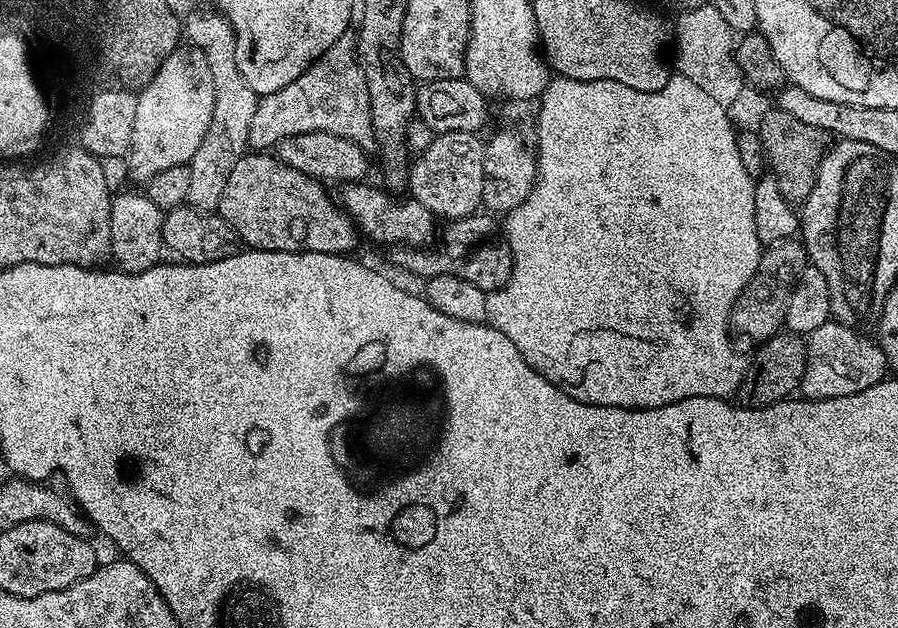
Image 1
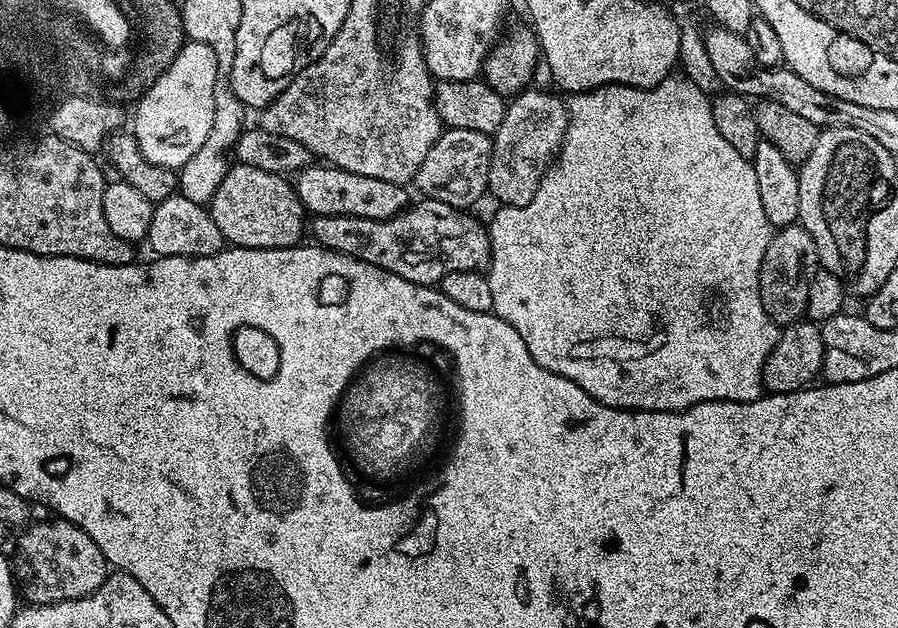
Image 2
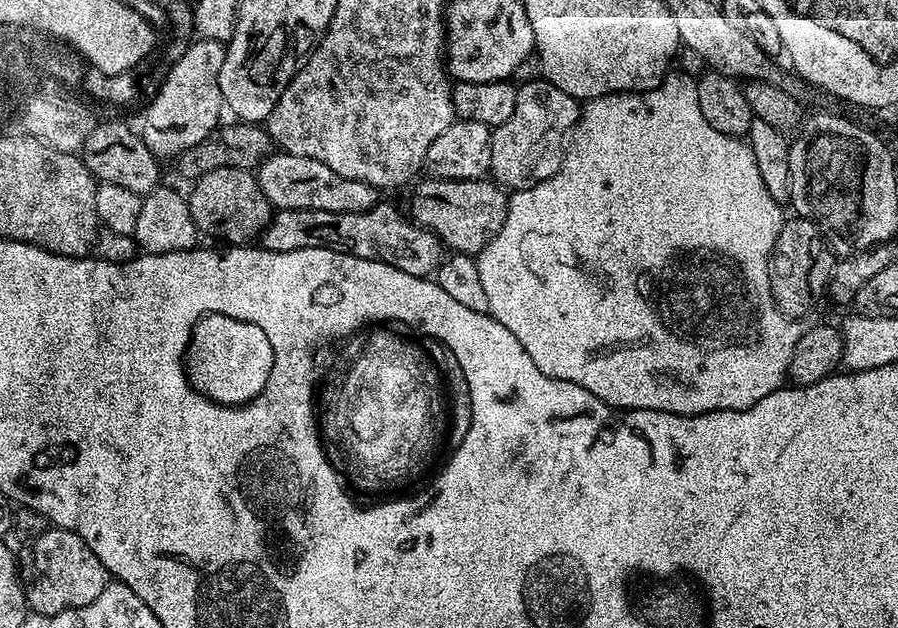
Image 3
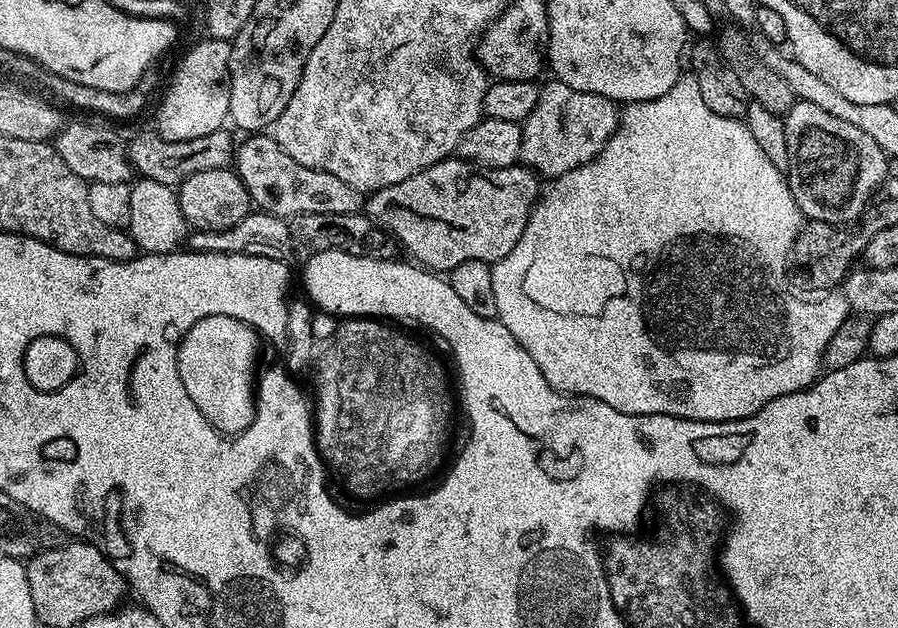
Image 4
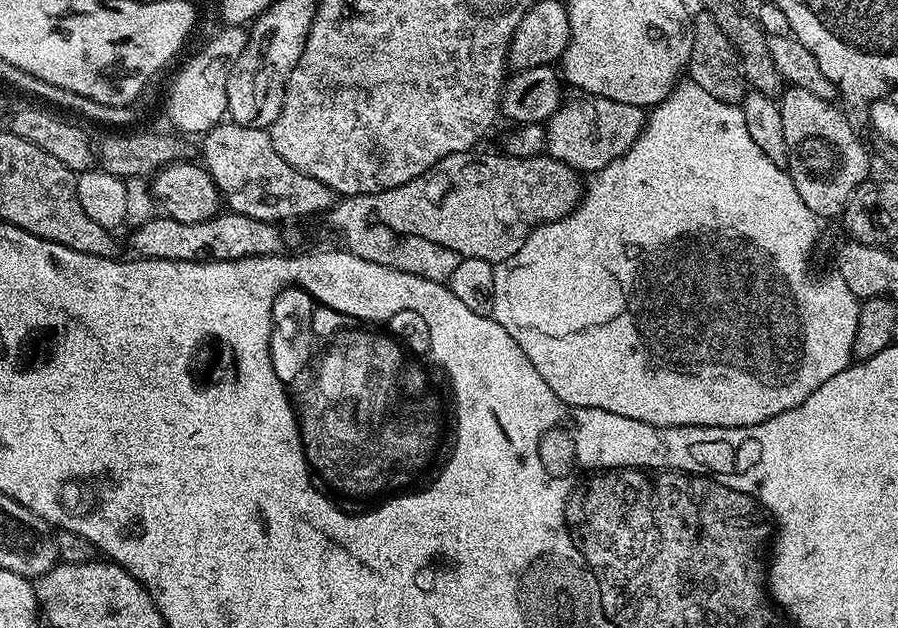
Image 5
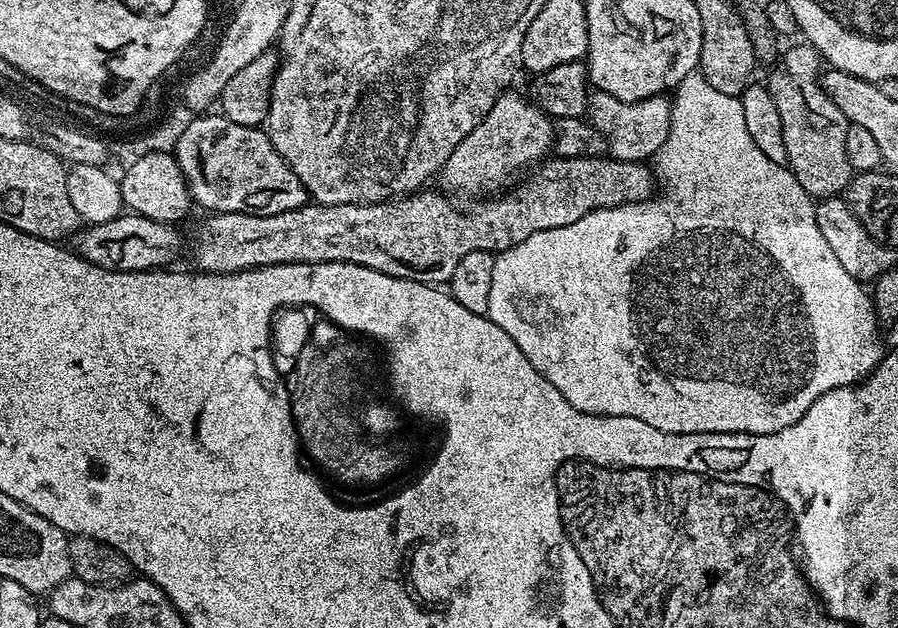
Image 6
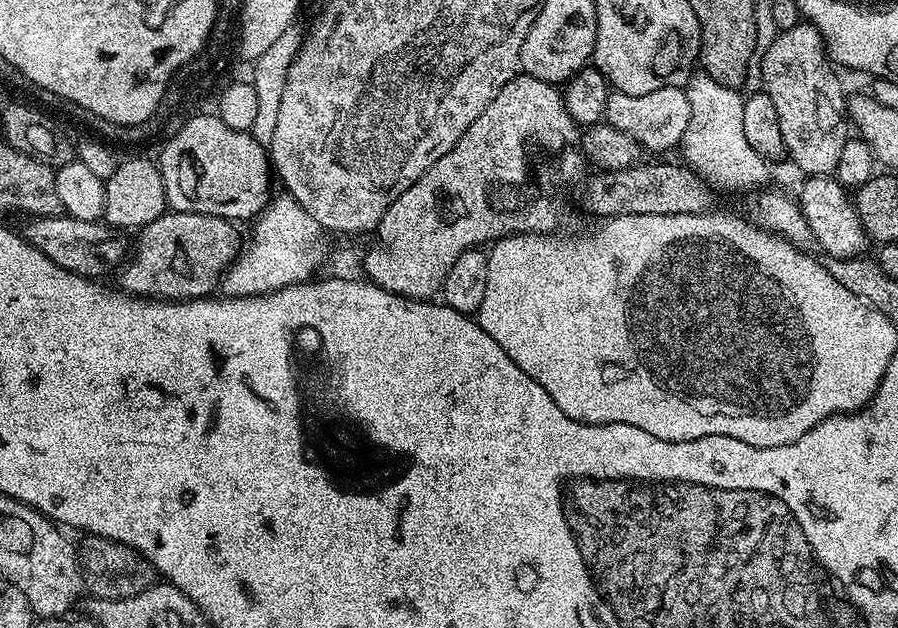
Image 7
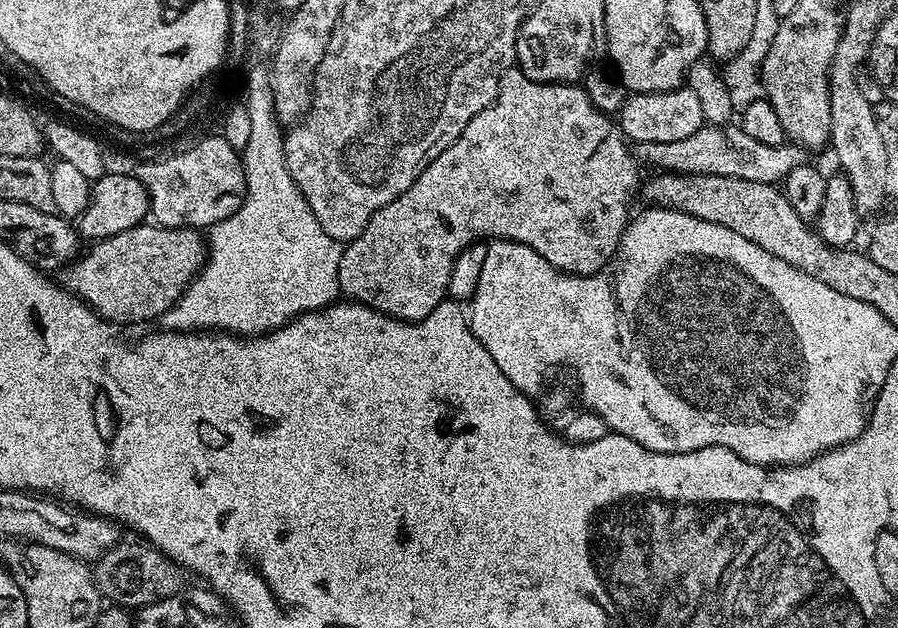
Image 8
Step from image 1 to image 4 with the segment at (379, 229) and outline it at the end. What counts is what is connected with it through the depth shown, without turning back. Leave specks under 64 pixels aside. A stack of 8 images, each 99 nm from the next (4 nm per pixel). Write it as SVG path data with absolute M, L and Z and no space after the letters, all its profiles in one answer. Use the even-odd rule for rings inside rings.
M252 134L239 141L234 152L234 171L246 186L248 199L259 211L275 216L301 216L302 214L350 214L365 207L365 197L354 186L334 178L326 170L314 170L294 162L271 135Z

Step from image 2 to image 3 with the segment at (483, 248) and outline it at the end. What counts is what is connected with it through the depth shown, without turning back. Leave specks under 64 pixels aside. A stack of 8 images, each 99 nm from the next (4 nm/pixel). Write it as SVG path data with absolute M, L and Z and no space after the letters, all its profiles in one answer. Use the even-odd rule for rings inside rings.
M377 203L368 212L331 212L330 210L298 210L290 208L275 213L271 223L258 237L259 247L271 252L289 252L290 250L310 250L311 248L329 248L335 252L348 252L351 256L380 260L383 264L406 270L406 274L431 277L446 259L446 245L428 228L423 228L415 220L404 216L392 204Z

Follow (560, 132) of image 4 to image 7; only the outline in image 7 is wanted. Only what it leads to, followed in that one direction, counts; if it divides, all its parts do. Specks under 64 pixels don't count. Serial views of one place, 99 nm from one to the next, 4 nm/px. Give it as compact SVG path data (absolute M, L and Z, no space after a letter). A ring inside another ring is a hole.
M674 86L650 90L650 94L641 96L613 91L606 102L604 114L607 123L636 139L649 153L668 152L683 141L686 126L690 126L690 98L684 88Z

